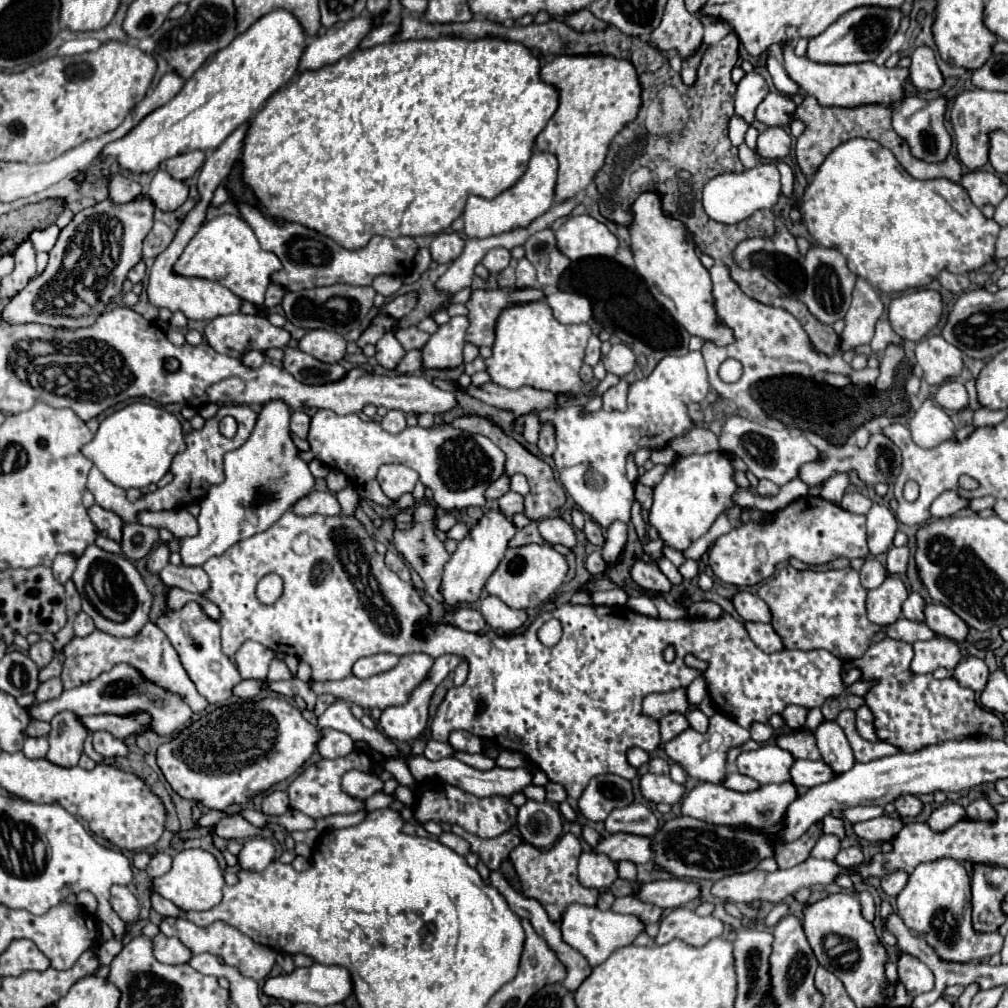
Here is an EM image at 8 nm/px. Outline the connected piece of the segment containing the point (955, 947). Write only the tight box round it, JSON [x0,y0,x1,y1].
[896,858,1004,962]

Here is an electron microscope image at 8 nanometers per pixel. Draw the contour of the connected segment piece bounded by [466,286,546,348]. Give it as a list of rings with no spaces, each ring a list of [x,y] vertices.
[[[496,288],[496,290],[472,290],[468,308],[468,330],[466,342],[476,346],[492,348],[496,338],[496,322],[504,308],[514,304],[530,304],[544,300],[546,294],[542,288]]]

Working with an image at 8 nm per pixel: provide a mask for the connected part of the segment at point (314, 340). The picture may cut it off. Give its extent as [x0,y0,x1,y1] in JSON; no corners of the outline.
[298,330,346,362]

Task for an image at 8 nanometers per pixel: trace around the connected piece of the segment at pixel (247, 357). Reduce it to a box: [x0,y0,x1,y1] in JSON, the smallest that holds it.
[242,350,266,368]

